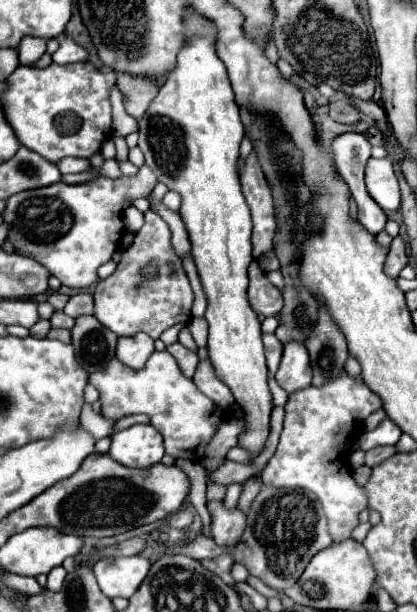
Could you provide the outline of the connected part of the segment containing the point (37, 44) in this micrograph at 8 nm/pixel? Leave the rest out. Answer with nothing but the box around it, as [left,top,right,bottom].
[18,37,46,65]

